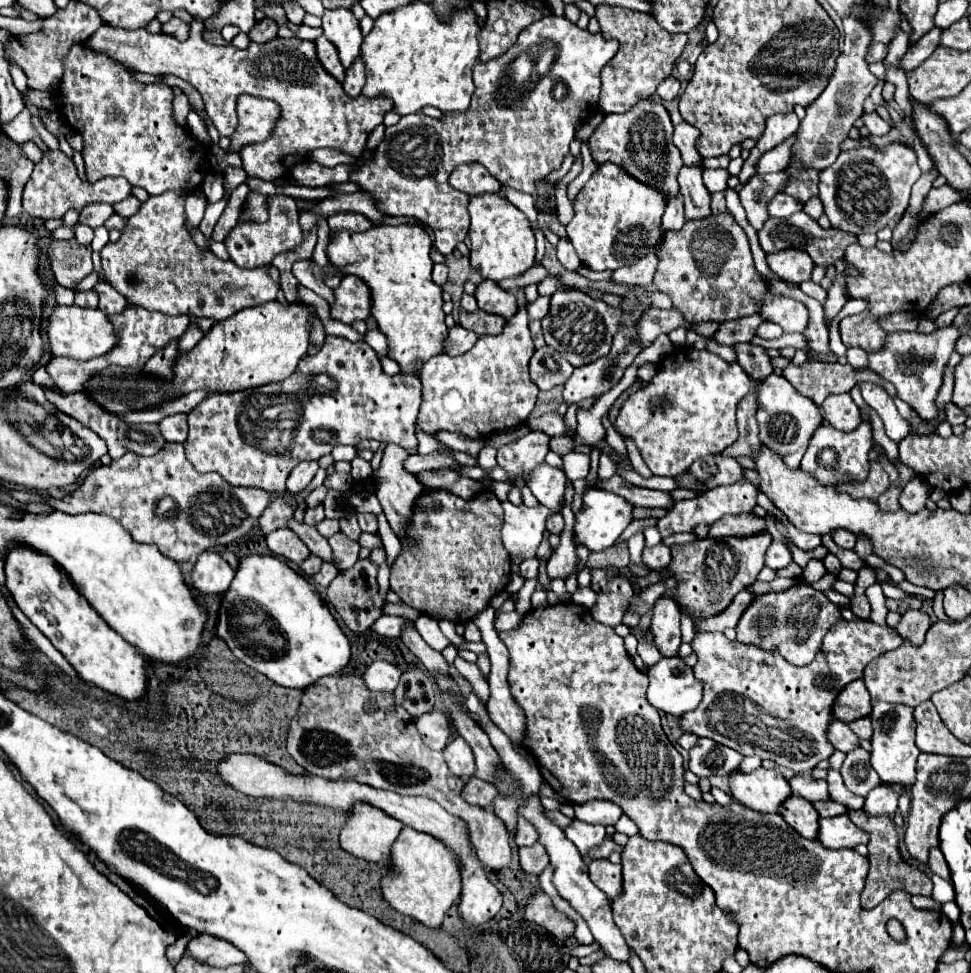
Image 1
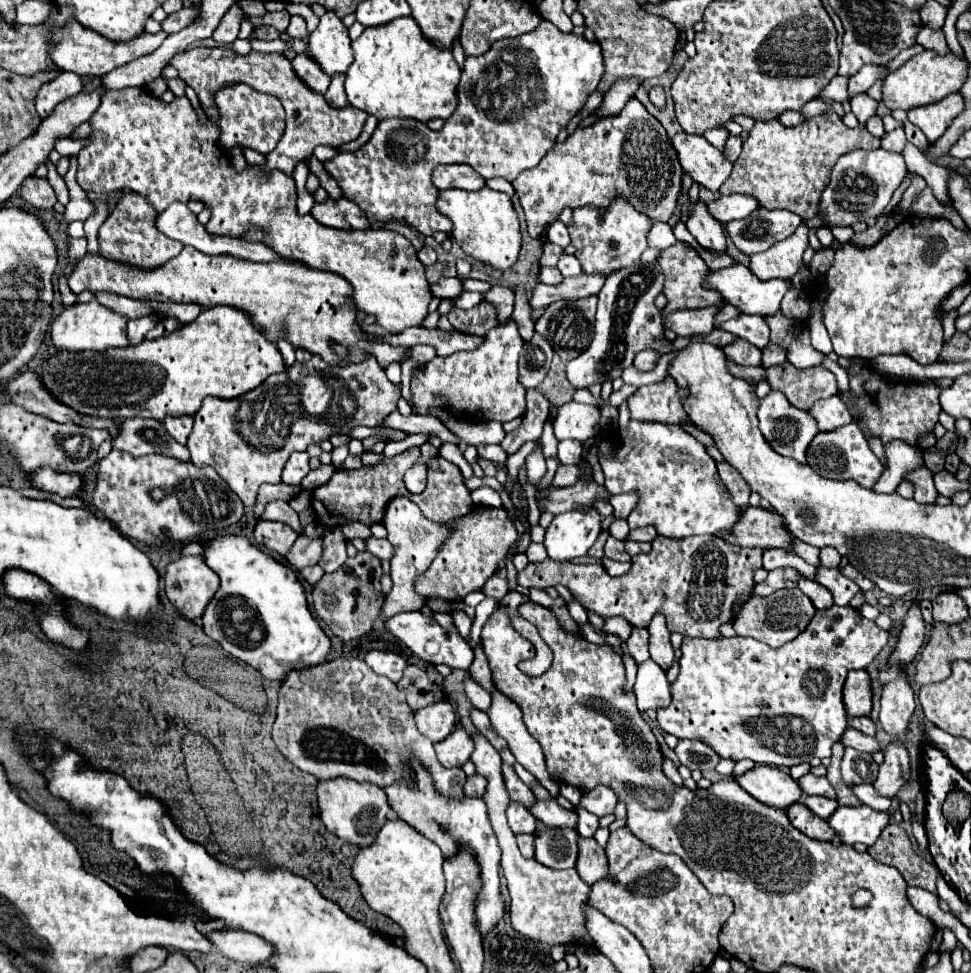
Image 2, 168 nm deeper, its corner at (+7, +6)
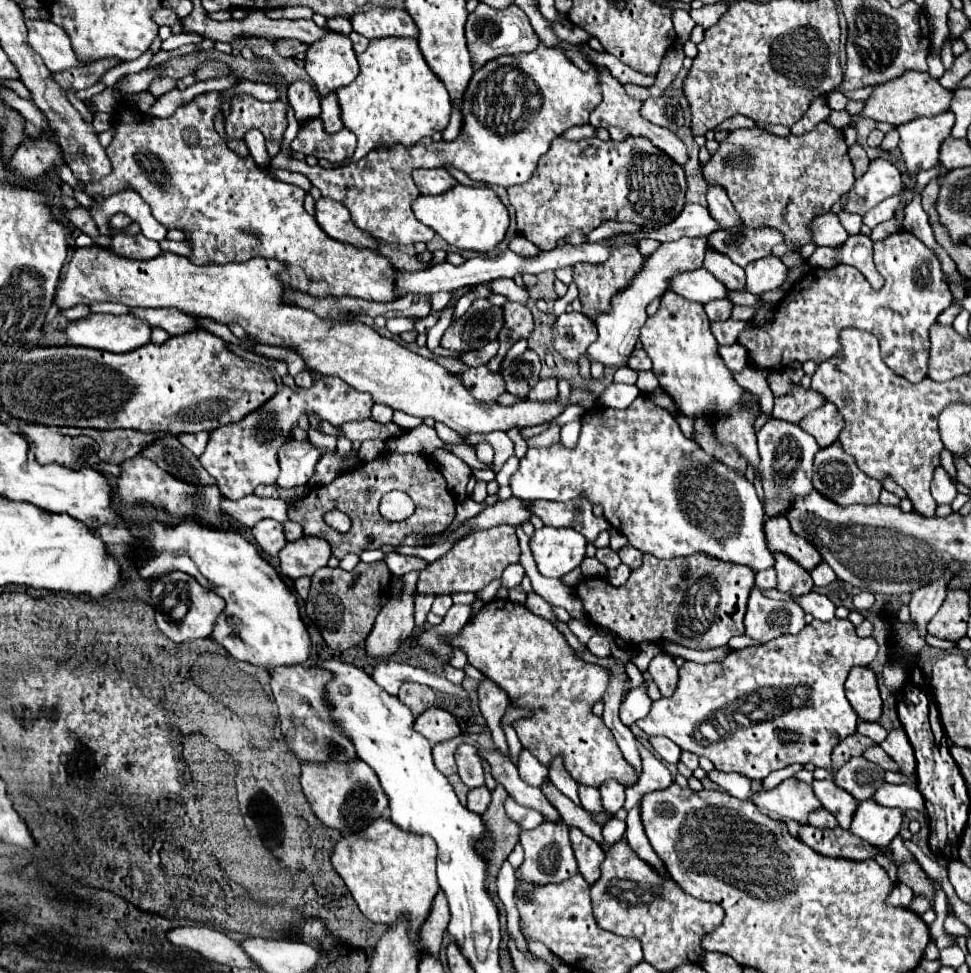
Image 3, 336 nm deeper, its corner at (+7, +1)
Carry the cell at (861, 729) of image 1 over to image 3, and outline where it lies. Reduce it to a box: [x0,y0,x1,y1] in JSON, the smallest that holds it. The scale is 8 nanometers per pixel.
[857,721,887,743]

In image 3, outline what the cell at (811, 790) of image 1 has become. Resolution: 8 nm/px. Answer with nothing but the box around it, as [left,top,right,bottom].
[813,779,859,831]

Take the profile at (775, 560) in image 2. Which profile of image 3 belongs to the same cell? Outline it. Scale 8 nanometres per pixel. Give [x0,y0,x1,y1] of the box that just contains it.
[755,571,775,589]

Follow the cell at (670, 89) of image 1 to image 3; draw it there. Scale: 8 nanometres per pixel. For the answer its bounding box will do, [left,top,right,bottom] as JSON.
[641,95,685,131]

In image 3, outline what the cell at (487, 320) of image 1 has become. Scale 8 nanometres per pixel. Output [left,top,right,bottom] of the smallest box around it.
[441,299,503,353]

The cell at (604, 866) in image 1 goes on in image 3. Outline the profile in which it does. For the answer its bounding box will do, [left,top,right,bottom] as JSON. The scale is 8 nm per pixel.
[569,829,605,885]

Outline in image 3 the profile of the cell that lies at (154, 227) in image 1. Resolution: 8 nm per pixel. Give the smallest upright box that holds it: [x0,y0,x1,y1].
[111,233,161,259]

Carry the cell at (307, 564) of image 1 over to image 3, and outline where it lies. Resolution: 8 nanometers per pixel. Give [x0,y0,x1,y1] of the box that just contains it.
[279,537,329,581]

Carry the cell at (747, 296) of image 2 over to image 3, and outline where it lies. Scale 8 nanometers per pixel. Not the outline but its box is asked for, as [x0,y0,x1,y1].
[669,267,727,303]

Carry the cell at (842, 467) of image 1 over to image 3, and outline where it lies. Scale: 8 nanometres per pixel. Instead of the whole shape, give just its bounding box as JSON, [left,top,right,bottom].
[813,441,883,507]

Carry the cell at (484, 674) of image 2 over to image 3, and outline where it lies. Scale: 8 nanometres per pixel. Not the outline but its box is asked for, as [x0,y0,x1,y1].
[479,679,509,757]

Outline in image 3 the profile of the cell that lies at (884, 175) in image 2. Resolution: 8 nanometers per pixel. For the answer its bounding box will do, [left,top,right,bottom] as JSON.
[845,159,901,215]

